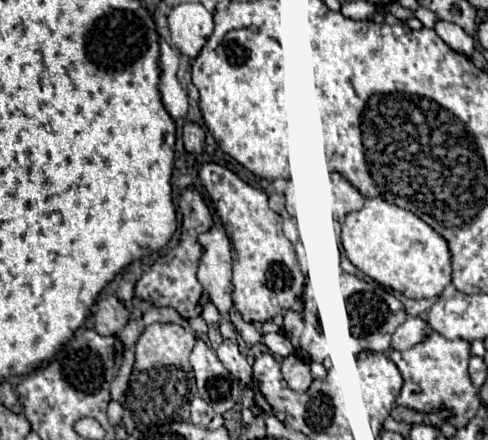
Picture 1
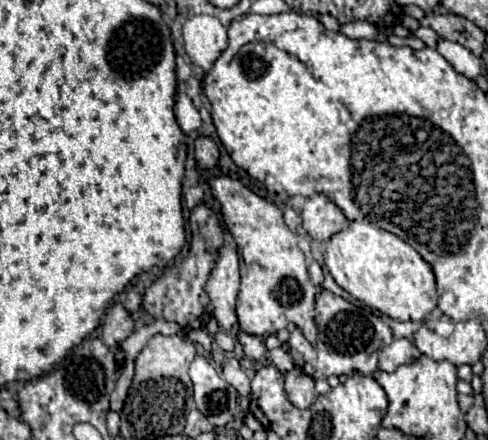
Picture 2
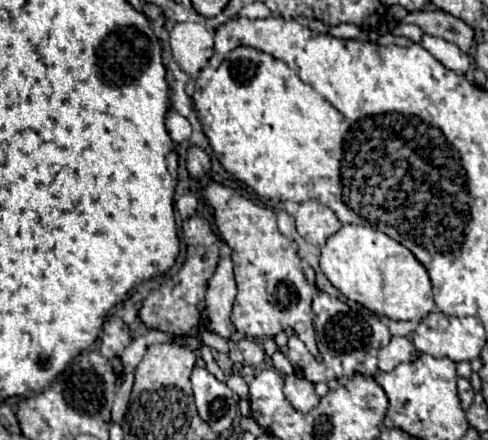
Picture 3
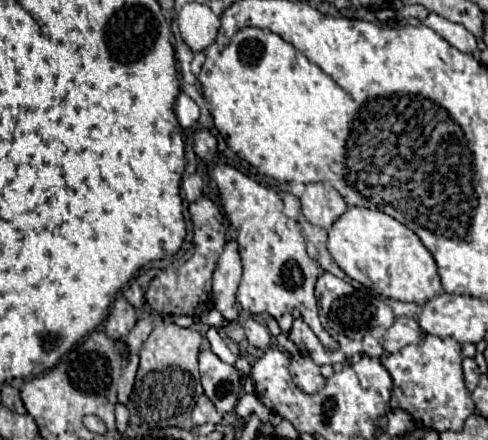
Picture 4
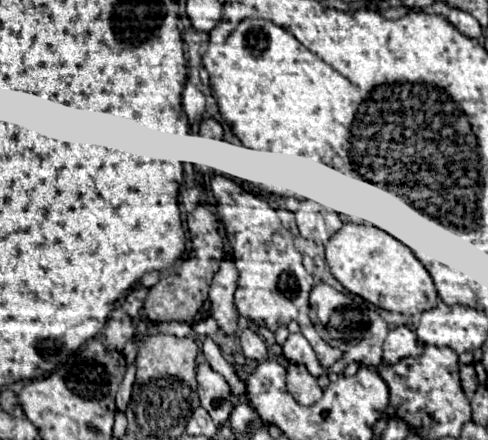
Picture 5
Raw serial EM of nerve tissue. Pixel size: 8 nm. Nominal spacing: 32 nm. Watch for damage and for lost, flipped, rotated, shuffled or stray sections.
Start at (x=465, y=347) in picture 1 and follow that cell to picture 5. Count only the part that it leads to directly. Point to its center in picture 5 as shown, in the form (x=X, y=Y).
(x=425, y=389)

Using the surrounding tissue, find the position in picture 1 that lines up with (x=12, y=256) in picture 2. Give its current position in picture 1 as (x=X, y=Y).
(x=0, y=252)

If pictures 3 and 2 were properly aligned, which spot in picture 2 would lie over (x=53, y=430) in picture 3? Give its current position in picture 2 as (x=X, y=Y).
(x=51, y=417)

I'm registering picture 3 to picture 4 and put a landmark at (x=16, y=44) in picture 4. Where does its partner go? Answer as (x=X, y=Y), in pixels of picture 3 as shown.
(x=10, y=64)

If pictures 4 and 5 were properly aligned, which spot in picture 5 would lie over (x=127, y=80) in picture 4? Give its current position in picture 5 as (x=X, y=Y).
(x=132, y=66)

